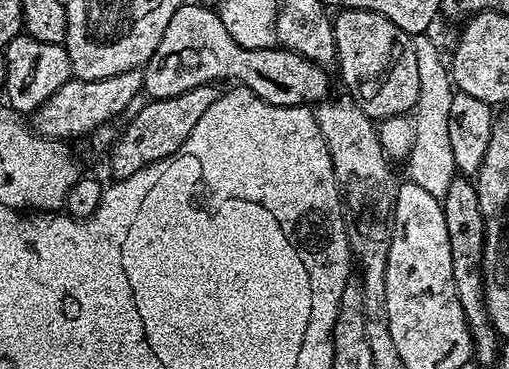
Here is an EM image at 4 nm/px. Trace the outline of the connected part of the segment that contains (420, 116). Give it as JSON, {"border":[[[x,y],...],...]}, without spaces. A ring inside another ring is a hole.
{"border":[[[417,33],[412,36],[415,59],[418,60],[419,99],[413,108],[413,120],[416,139],[405,166],[406,178],[416,186],[424,188],[435,198],[444,200],[450,183],[456,177],[456,165],[448,138],[448,112],[451,111],[451,99],[455,92],[448,66],[441,59],[436,43],[429,33]]]}

